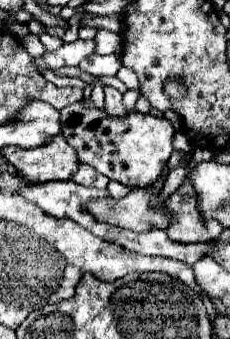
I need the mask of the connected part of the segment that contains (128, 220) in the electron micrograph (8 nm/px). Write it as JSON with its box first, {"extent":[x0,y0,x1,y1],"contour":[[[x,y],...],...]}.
{"extent":[90,189,170,231],"contour":[[[134,189],[124,199],[94,199],[90,203],[90,213],[94,219],[130,229],[130,231],[150,231],[152,227],[166,229],[166,223],[170,223],[170,215],[166,215],[166,207],[150,207],[148,201],[152,201],[154,195],[150,195],[146,189]]]}

